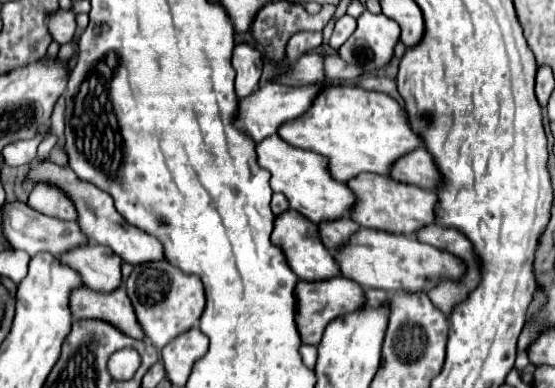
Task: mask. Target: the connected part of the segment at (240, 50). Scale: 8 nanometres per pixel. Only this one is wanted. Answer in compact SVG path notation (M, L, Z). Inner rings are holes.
M247 43L235 45L235 49L233 49L233 69L237 71L235 93L237 93L237 97L247 97L247 93L253 93L257 89L261 73L263 73L261 53Z

